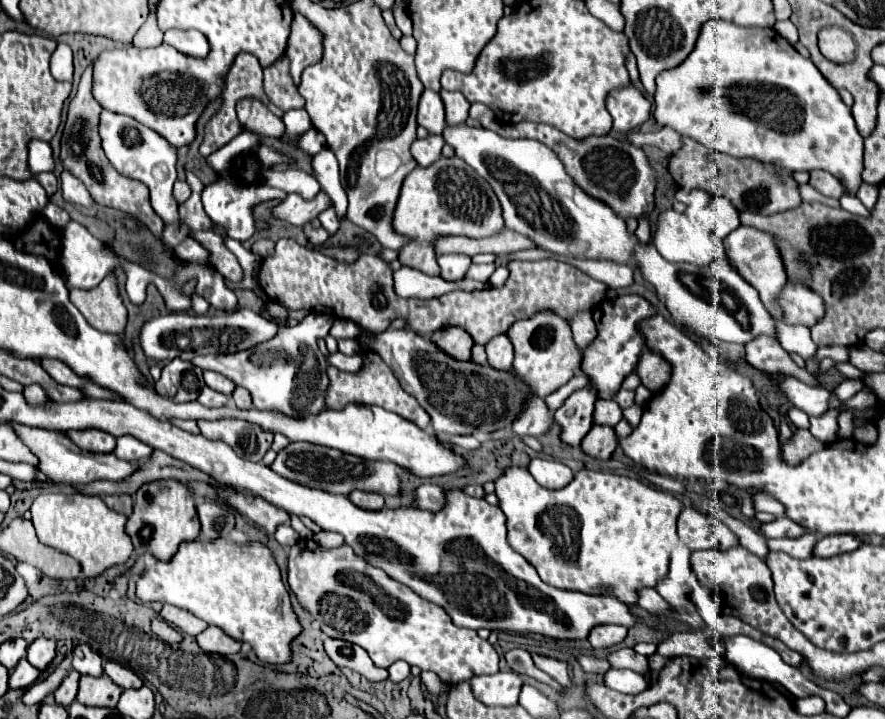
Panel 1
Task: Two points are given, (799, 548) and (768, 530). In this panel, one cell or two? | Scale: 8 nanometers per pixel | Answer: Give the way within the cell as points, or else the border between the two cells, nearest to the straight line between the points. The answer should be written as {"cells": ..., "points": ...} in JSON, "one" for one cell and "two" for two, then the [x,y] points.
{"cells":"two","points":[[766,540],[786,538],[798,539],[799,537],[803,537],[803,535],[806,535],[808,532]]}

